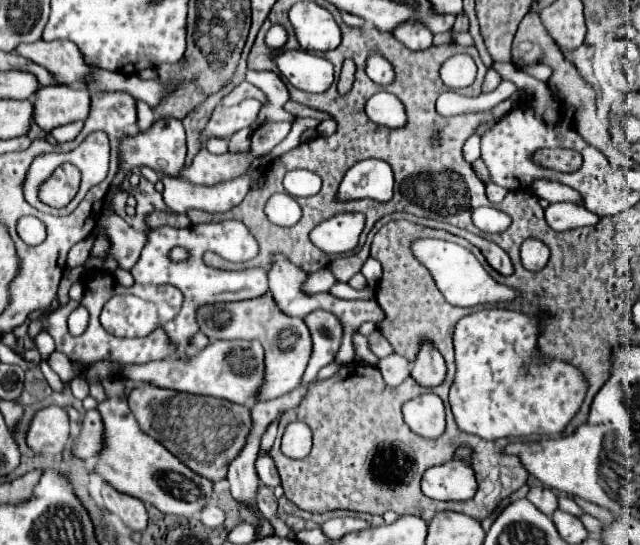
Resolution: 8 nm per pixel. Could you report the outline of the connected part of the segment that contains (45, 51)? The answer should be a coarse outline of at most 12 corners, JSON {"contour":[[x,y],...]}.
{"contour":[[36,41],[16,53],[80,87],[88,67],[72,41]]}

